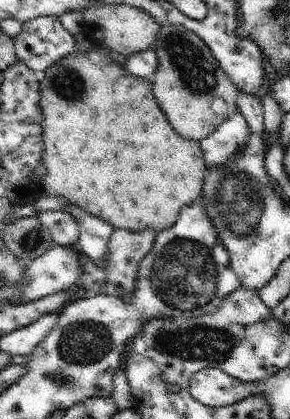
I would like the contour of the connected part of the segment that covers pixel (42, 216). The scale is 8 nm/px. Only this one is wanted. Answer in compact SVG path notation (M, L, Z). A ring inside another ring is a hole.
M39 211L35 214L40 223L50 230L56 246L75 247L80 235L80 224L71 213L63 211Z

